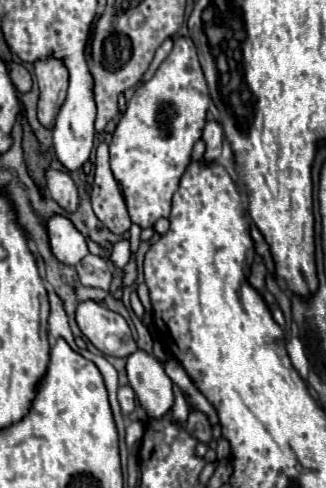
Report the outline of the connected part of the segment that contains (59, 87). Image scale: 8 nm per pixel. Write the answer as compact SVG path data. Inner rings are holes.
M55 59L37 61L35 75L39 83L37 117L43 127L53 129L59 107L65 103L65 97L67 97L67 77L69 75L67 75L65 65Z

